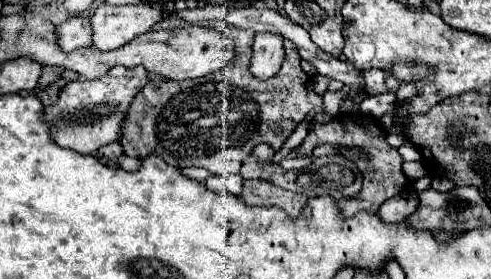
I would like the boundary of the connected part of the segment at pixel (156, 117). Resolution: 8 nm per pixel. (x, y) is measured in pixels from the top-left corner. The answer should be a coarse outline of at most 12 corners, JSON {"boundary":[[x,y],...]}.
{"boundary":[[212,27],[236,57],[150,81],[120,145],[180,169],[238,173],[322,105],[292,41],[280,73],[248,71],[254,31]]}

